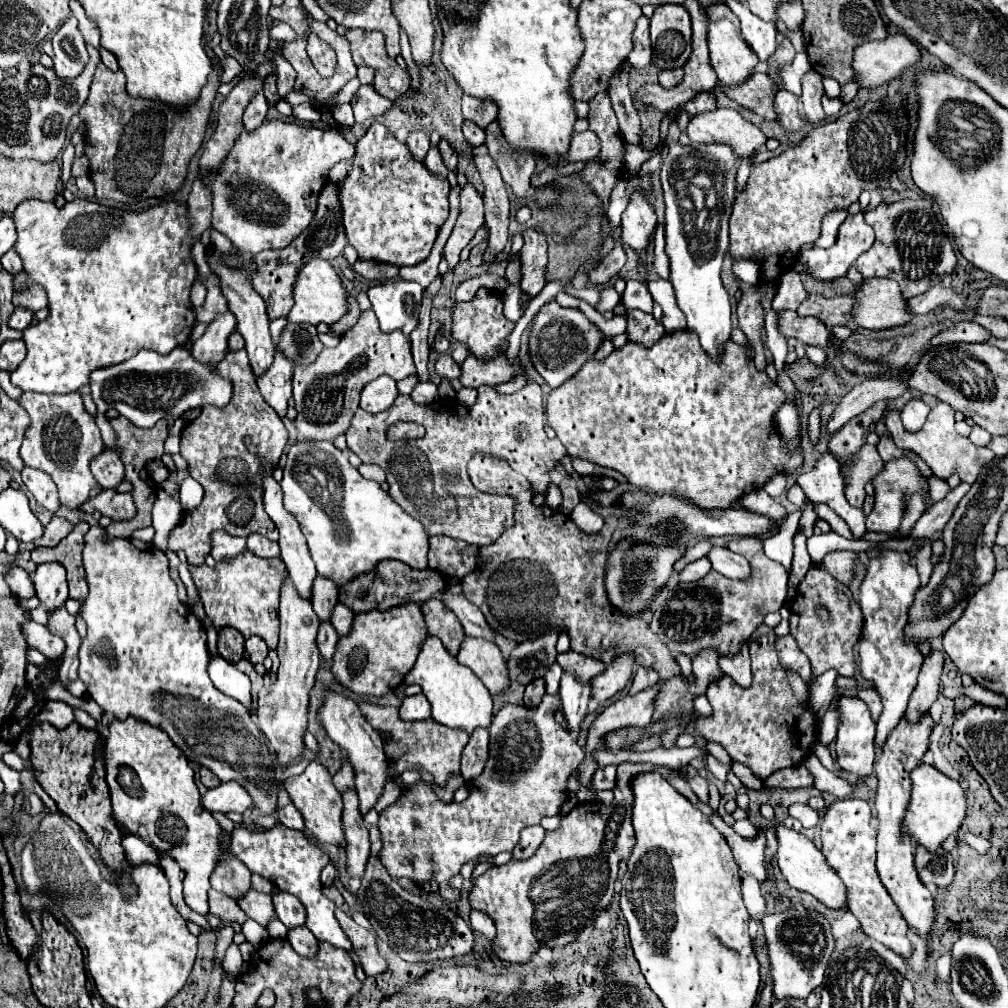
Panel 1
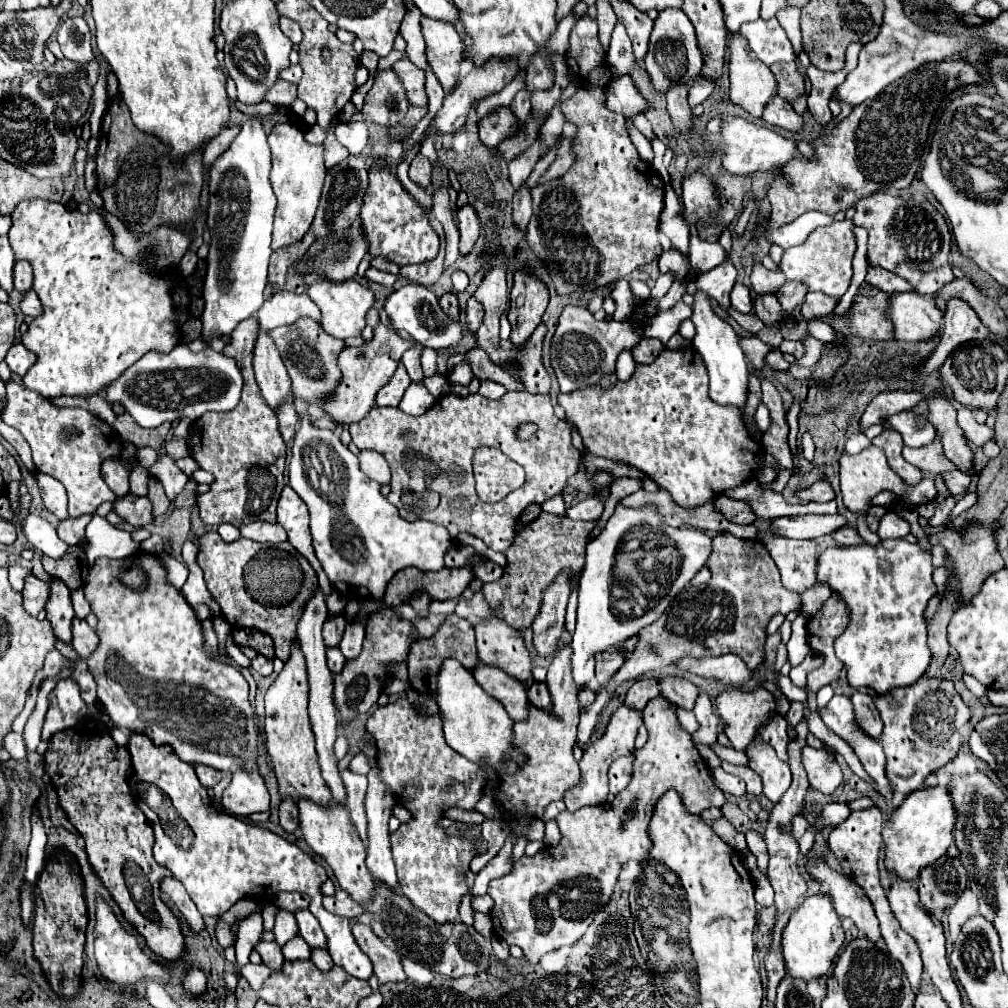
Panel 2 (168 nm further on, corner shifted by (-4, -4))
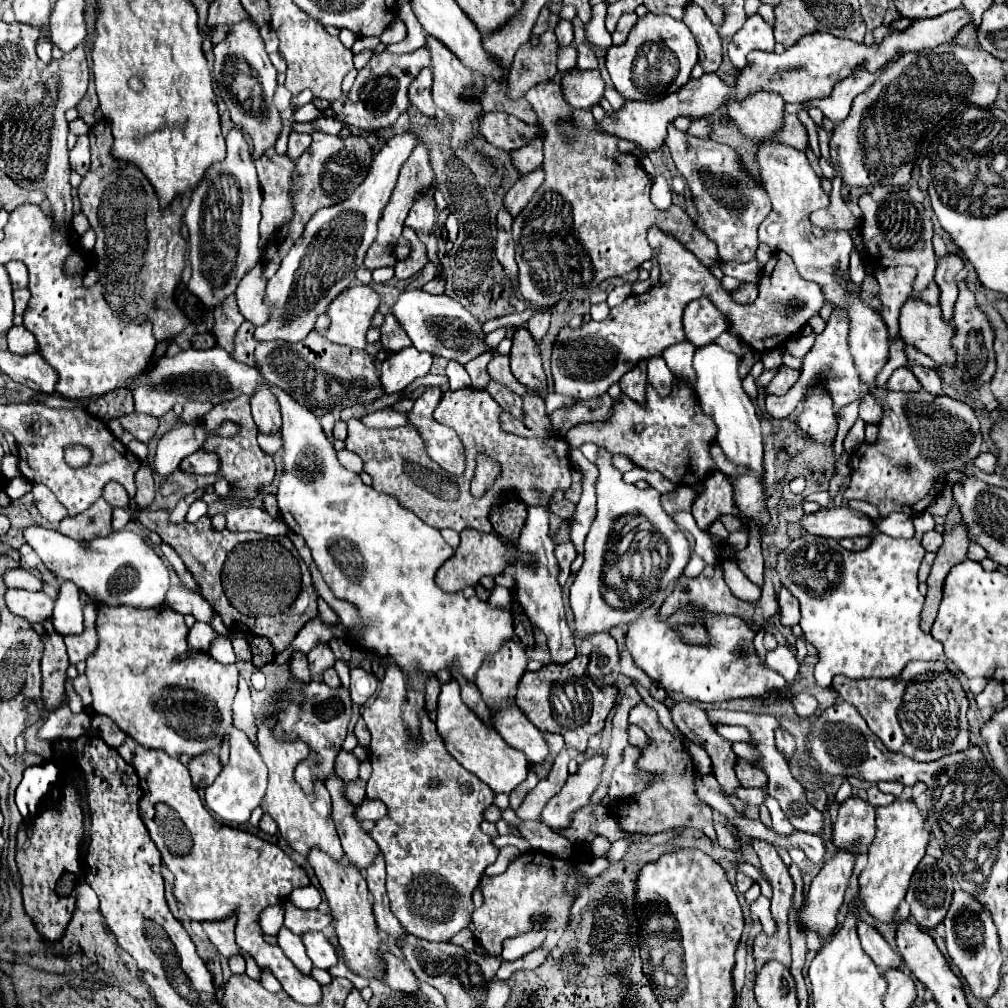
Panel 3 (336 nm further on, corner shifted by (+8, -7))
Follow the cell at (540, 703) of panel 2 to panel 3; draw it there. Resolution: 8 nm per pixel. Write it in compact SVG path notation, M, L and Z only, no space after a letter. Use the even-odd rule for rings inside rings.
M578 655L564 667L550 663L536 673L526 671L520 679L516 695L516 705L540 731L560 733L566 739L572 739L566 745L574 745L578 751L584 751L588 737L604 727L604 719L610 713L618 693L616 687L596 687L592 677L586 673L586 667L588 655Z

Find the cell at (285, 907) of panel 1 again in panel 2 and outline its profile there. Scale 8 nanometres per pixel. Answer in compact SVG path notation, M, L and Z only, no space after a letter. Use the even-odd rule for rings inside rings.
M300 910L296 912L296 920L298 920L298 928L300 928L300 936L310 944L310 948L328 948L326 946L326 936L318 924L318 920L314 918L314 914L310 910Z

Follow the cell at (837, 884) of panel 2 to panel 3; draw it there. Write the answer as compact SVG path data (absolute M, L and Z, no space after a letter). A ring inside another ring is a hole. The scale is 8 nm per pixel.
M858 921L858 937L860 937L862 949L868 953L868 957L872 957L872 961L880 967L880 971L886 971L888 967L900 967L902 965L900 955L866 921Z

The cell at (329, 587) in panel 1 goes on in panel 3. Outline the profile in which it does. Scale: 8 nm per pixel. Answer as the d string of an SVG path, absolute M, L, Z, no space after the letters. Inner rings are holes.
M318 643L310 653L308 653L308 665L310 665L310 671L314 677L320 677L324 669L332 667L336 661L332 649L328 643Z

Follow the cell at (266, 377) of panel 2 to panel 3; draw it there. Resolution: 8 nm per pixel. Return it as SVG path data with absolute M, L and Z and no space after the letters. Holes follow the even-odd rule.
M260 383L252 393L252 417L254 417L254 423L258 425L258 431L262 433L280 431L280 425L282 425L280 405L276 395L272 395L266 383Z

